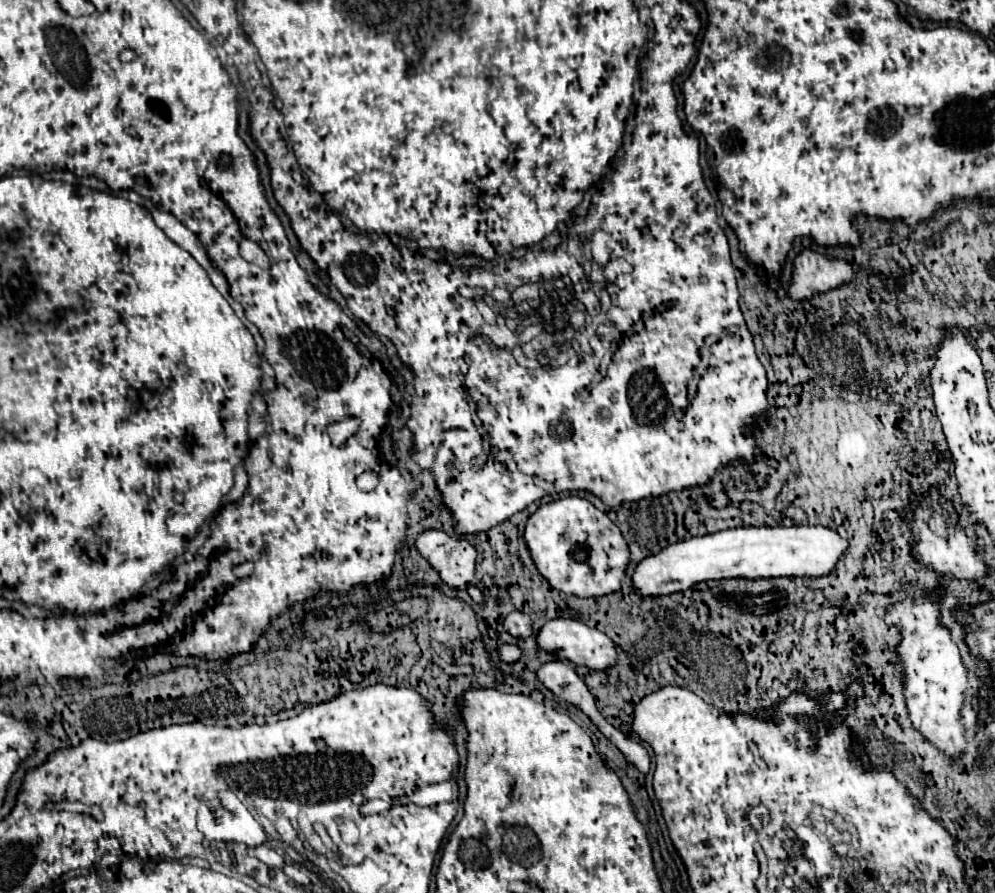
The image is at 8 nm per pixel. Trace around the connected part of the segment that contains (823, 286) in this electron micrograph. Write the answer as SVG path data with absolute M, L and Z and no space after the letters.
M805 250L795 260L791 296L795 300L805 300L817 292L833 290L855 278L857 266L851 262L821 256L813 250Z

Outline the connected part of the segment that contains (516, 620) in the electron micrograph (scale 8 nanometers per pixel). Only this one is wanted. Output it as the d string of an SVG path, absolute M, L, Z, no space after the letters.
M513 610L503 620L503 628L515 638L527 638L527 636L531 636L531 618L519 610Z

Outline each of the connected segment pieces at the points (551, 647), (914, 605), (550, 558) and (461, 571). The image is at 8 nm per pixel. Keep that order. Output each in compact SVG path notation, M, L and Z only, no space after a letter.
M555 618L549 620L539 632L537 632L537 644L539 648L555 654L557 658L565 658L573 664L579 666L587 666L591 670L603 670L615 664L617 654L615 654L615 644L599 630L585 626L579 620L571 620L571 618Z
M929 594L891 606L891 610L885 614L885 622L897 624L903 634L897 654L905 664L903 674L907 676L905 702L909 708L909 720L949 758L957 758L967 744L965 728L959 716L959 710L964 706L967 672L961 664L959 648L951 642L949 630L939 624L939 616L939 602Z
M567 496L539 506L525 522L523 538L539 574L553 588L579 598L621 590L621 580L629 564L629 548L621 530L607 518L607 514L599 512L585 498Z
M427 530L417 538L417 550L439 572L449 588L467 588L475 572L475 546L443 530Z

